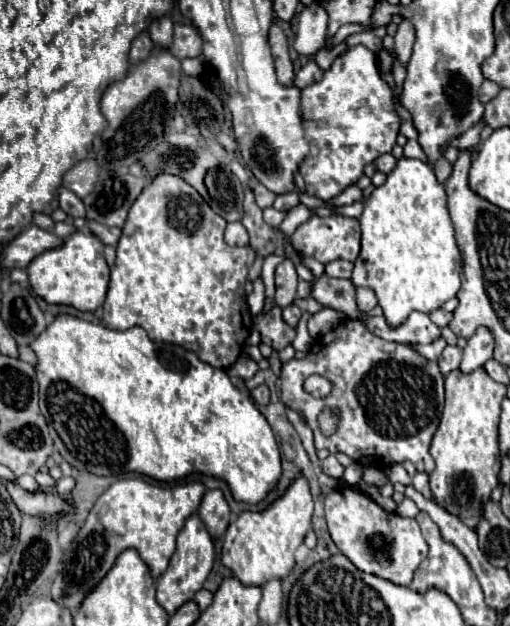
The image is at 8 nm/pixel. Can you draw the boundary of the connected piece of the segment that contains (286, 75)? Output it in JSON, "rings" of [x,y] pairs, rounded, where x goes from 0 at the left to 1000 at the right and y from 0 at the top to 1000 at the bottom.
{"rings":[[[541,38],[529,45],[529,64],[525,67],[529,67],[529,77],[533,77],[545,131],[553,137],[573,137],[576,109],[573,109],[573,96],[569,96],[569,86],[565,86],[565,67],[561,67],[557,51]]]}

